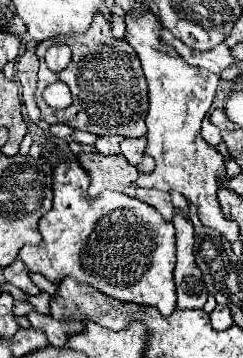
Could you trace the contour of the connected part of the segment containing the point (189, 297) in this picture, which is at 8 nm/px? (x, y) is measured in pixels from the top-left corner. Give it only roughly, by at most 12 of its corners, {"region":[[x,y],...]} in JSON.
{"region":[[175,209],[177,307],[201,309],[207,287],[193,259],[193,223]]}

